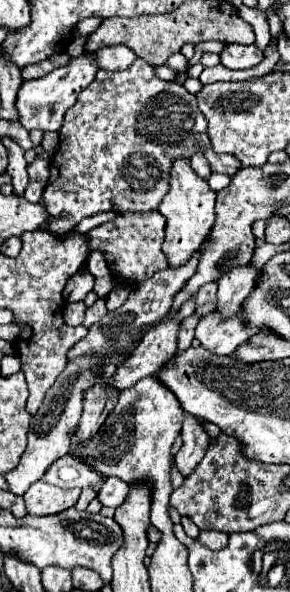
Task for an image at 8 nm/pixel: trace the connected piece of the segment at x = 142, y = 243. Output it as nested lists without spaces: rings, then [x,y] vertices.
[[[158,210],[144,212],[144,214],[126,212],[126,214],[120,214],[112,222],[92,228],[88,234],[88,244],[90,244],[90,250],[94,250],[94,248],[106,250],[106,262],[108,262],[114,278],[128,278],[132,282],[144,282],[156,270],[168,268],[166,256],[162,252],[164,224],[166,222]]]

